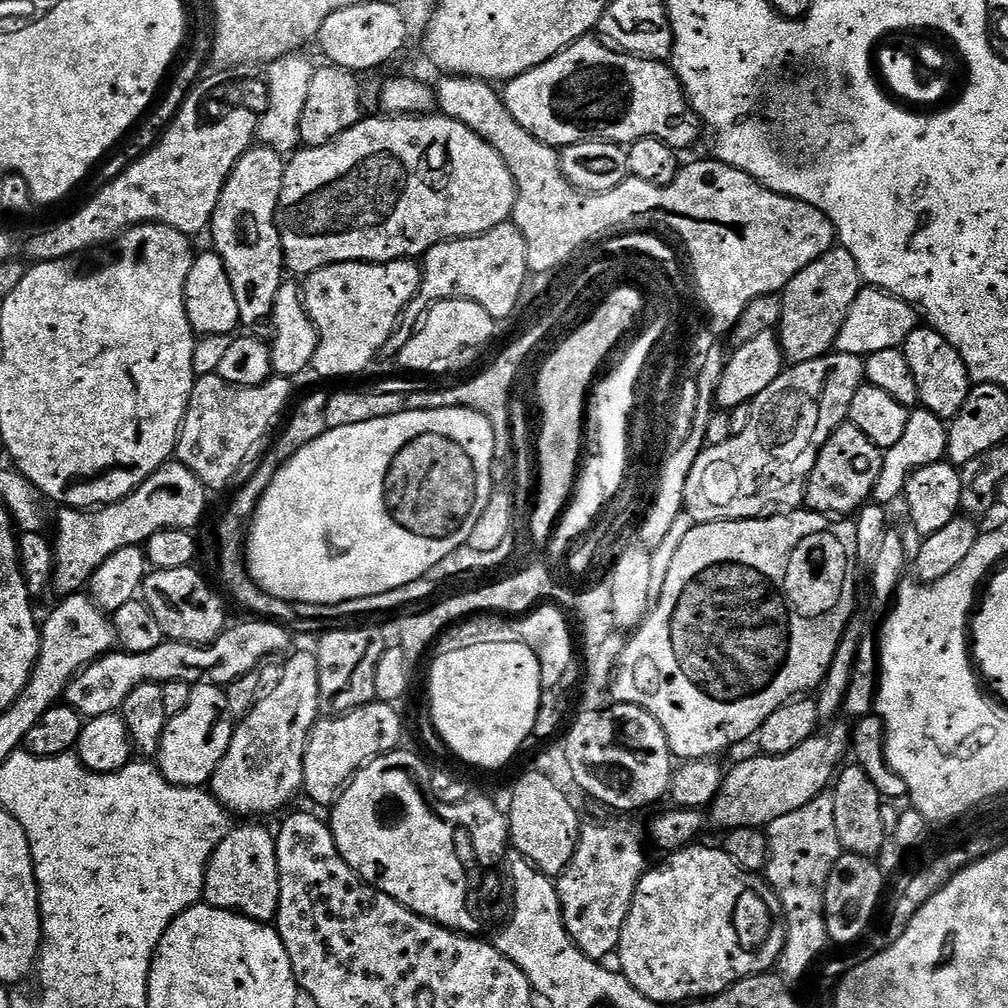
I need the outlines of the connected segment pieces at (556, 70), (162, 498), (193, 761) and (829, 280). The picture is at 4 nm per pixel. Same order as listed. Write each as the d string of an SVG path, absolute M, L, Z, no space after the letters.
M603 39L575 40L554 58L534 66L526 74L507 81L503 85L504 104L510 114L534 138L557 150L580 144L584 140L605 140L611 144L627 146L638 138L656 136L674 149L685 150L702 136L702 125L692 111L688 97L675 72L663 60L647 60L645 56L633 56L609 46Z
M169 462L163 464L138 490L131 492L126 498L122 498L113 504L106 504L102 508L95 510L81 510L67 506L59 509L60 513L54 516L54 547L56 550L56 578L54 581L55 591L60 591L61 597L71 596L79 593L80 588L91 581L92 575L110 558L110 554L118 554L126 546L144 546L154 534L158 534L167 528L195 529L195 524L204 516L204 511L208 508L209 489L204 487L204 483L192 473L188 467L179 462Z
M198 684L193 687L190 706L182 714L168 717L166 734L158 753L158 767L172 784L183 788L204 788L230 750L232 735L238 723L232 715L228 693L219 684Z
M834 246L822 258L810 262L806 270L802 270L786 285L782 293L781 318L778 325L780 348L784 352L784 359L789 365L801 364L817 360L829 355L835 349L836 339L842 330L842 322L846 322L850 306L854 298L858 298L862 287L858 262L854 262L854 254L850 254L845 248Z

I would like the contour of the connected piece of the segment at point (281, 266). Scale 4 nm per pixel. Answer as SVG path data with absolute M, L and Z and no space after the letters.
M263 146L249 148L246 154L242 154L242 158L238 158L234 170L228 176L218 206L212 215L211 247L220 255L222 262L228 268L230 284L234 286L234 298L238 301L240 322L248 330L256 330L259 324L267 325L271 321L274 298L278 298L278 290L286 283L284 247L282 246L280 231L276 228L276 211L282 194L285 163L285 157L272 148Z

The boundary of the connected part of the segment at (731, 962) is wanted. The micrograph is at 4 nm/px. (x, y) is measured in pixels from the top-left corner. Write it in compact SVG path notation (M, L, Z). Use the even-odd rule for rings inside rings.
M689 846L683 848L681 852L674 852L663 857L657 868L649 867L645 871L644 877L638 882L636 893L632 899L632 905L628 911L626 922L622 926L620 935L620 946L618 957L620 956L619 971L636 989L646 998L650 998L657 1006L664 1004L676 1004L679 1000L706 1000L709 996L717 996L719 992L724 992L730 986L734 986L738 981L745 980L747 976L758 976L767 973L777 967L780 955L784 949L784 939L786 938L786 928L784 926L784 907L781 906L779 898L772 887L768 885L767 879L763 875L742 870L726 854L723 847L700 848L701 846Z

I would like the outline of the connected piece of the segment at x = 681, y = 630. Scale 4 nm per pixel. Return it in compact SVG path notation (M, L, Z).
M788 510L783 514L768 514L754 520L696 524L682 539L682 544L674 555L661 596L651 605L639 628L627 637L627 644L615 664L614 679L610 684L610 695L613 696L611 699L618 704L637 704L639 708L647 710L662 726L672 755L680 762L716 758L719 757L719 752L724 752L743 740L751 741L762 722L766 722L766 718L770 718L774 710L797 699L801 694L815 693L826 678L828 667L838 650L839 640L857 611L857 552L855 519L833 518L823 512Z

